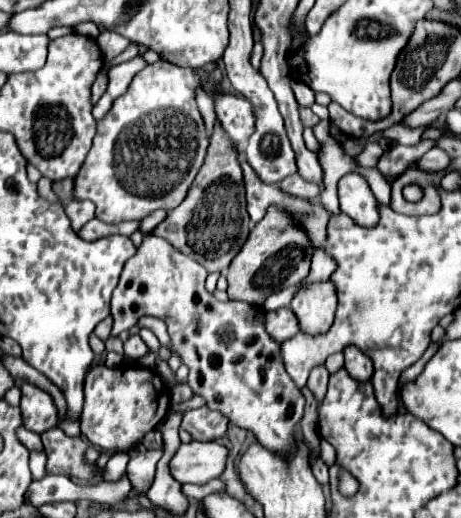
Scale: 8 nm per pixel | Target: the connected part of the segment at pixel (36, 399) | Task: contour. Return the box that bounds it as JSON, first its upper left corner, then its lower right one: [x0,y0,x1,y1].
[21,383,59,433]

